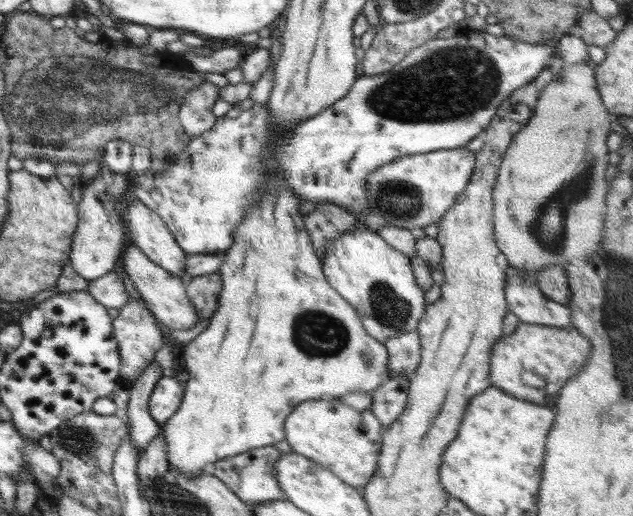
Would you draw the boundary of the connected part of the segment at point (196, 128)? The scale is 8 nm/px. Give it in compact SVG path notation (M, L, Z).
M205 81L182 97L177 118L180 120L182 132L191 140L206 133L213 126L216 118L212 115L212 110L219 97L219 86Z

